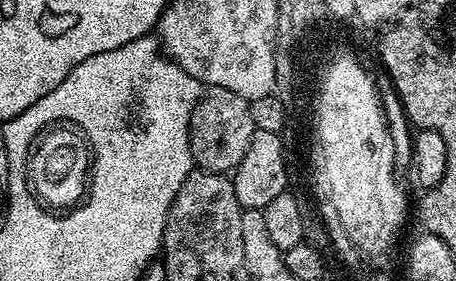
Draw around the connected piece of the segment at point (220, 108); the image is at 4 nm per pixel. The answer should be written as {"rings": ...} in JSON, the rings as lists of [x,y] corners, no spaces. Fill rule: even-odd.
{"rings":[[[208,87],[191,115],[192,161],[204,172],[234,173],[256,131],[249,101],[233,94],[233,90]]]}

